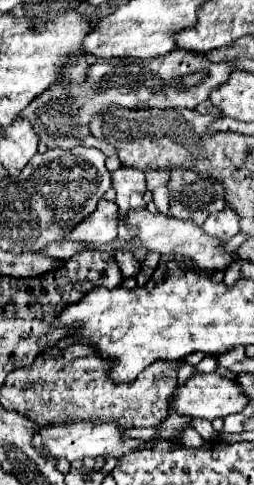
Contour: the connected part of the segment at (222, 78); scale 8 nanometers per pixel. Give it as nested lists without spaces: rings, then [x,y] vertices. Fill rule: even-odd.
[[[175,49],[157,59],[97,59],[83,85],[67,83],[51,87],[33,99],[27,109],[21,111],[27,117],[49,149],[77,147],[81,137],[89,135],[89,121],[105,115],[109,105],[121,105],[133,109],[135,105],[149,105],[159,109],[195,109],[201,101],[209,99],[215,87],[221,87],[235,67],[231,63],[213,63],[205,53],[191,53]]]

